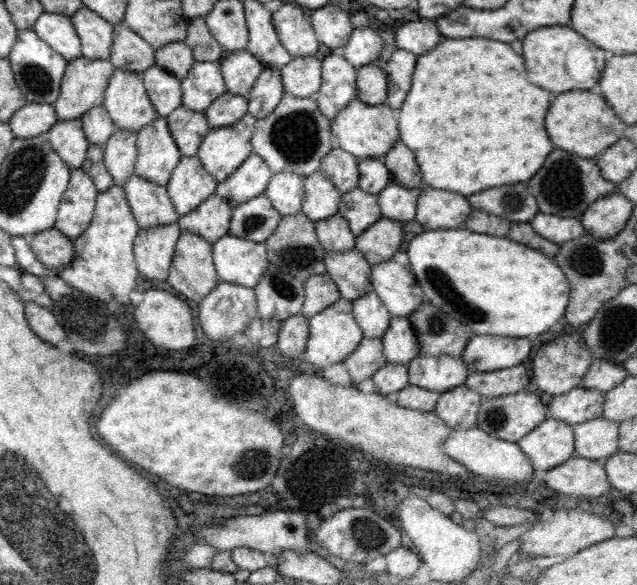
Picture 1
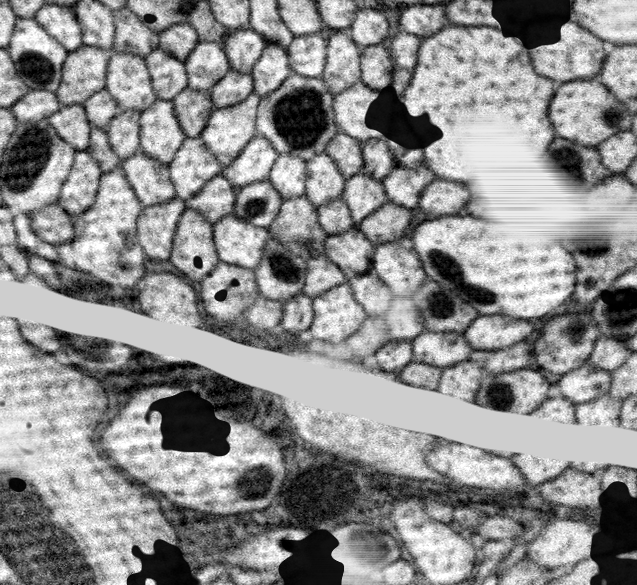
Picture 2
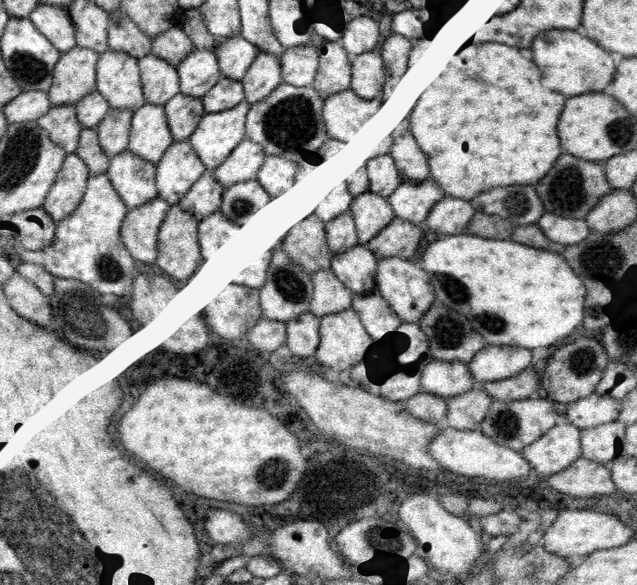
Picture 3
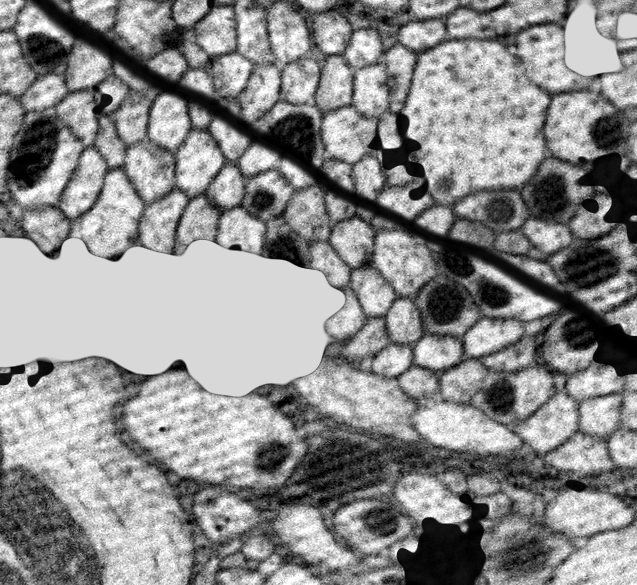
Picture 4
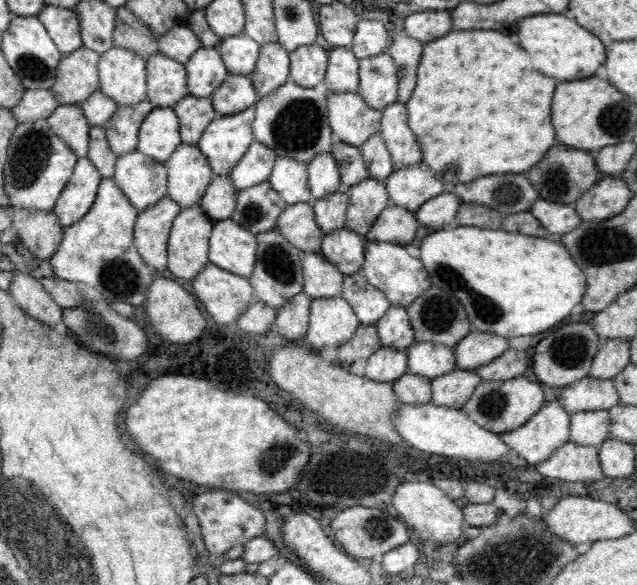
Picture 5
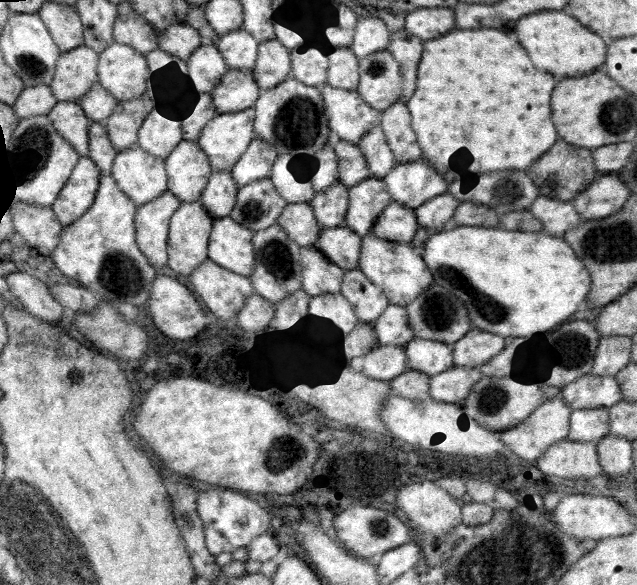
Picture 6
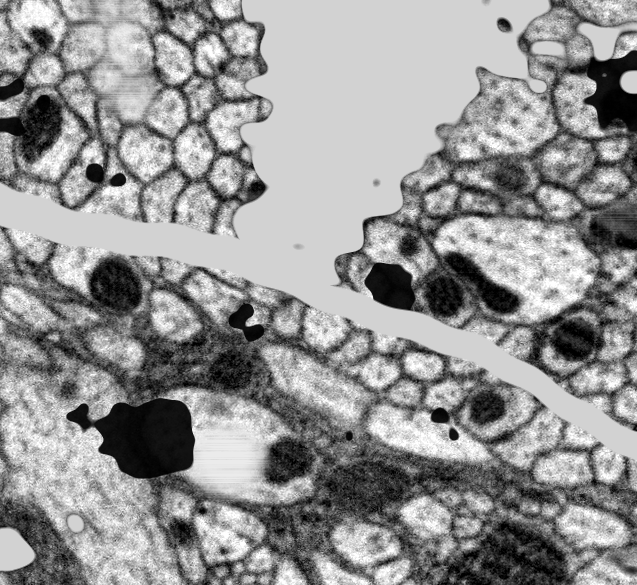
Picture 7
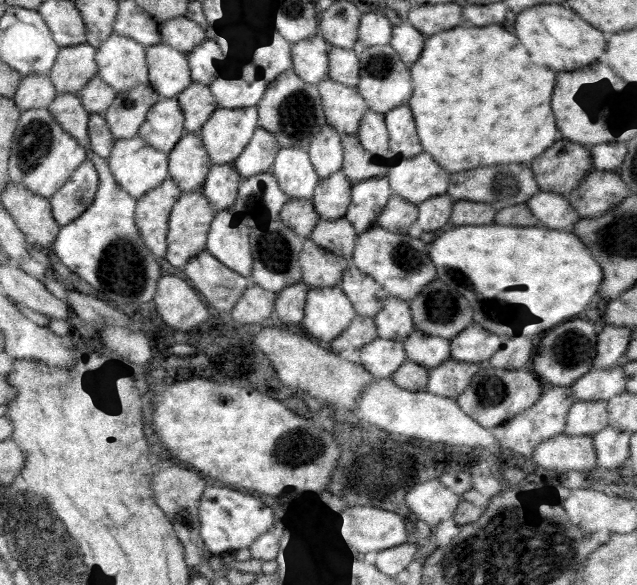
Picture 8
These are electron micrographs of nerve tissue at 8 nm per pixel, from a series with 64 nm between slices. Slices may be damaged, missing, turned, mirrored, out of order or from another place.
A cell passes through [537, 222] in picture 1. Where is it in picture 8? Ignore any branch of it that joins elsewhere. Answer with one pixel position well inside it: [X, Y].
[553, 211]

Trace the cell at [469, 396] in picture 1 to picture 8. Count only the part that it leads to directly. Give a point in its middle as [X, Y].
[450, 380]

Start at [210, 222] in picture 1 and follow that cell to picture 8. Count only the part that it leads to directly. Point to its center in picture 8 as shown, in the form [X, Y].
[220, 188]

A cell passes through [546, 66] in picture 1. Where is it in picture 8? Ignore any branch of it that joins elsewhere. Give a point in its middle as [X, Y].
[554, 37]

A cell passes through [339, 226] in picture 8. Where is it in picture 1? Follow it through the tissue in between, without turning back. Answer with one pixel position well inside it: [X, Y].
[351, 273]

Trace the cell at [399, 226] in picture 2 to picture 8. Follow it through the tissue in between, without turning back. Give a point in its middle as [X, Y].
[398, 215]

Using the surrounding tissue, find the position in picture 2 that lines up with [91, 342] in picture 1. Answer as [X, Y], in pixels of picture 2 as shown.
[88, 355]

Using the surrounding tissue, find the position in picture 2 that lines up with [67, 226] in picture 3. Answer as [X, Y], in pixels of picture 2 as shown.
[82, 218]

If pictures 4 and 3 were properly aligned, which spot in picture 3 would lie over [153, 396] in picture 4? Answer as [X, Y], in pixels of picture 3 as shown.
[156, 407]

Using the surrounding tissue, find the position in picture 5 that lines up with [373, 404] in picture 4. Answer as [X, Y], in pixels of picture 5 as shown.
[368, 412]

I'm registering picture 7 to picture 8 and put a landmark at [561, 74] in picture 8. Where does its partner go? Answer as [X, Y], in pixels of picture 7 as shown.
[562, 70]

